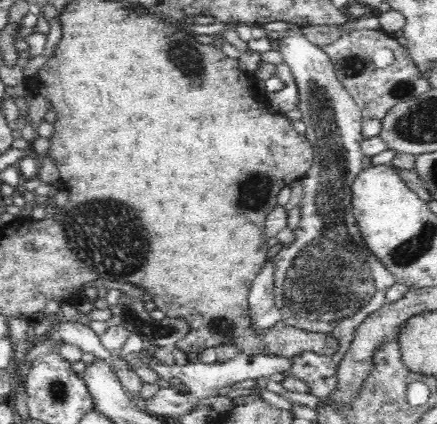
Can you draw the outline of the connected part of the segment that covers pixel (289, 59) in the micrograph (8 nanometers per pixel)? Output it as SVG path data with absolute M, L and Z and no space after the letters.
M293 24L293 27L281 37L277 47L279 47L277 51L283 55L283 61L293 71L293 78L296 80L299 94L297 107L302 112L302 120L307 126L305 135L313 145L314 160L307 173L300 178L304 195L300 203L300 222L293 230L294 239L272 258L276 268L273 299L279 308L282 320L287 325L303 331L327 333L337 341L337 350L330 356L305 352L291 358L288 375L294 375L297 379L305 381L318 400L337 391L338 367L343 356L349 351L359 324L389 302L385 298L385 292L396 283L396 278L367 249L352 212L352 181L355 181L357 174L363 169L361 160L364 154L361 152L361 143L365 138L362 133L364 119L360 109L339 82L331 59L324 53L323 48L305 39L301 27Z

